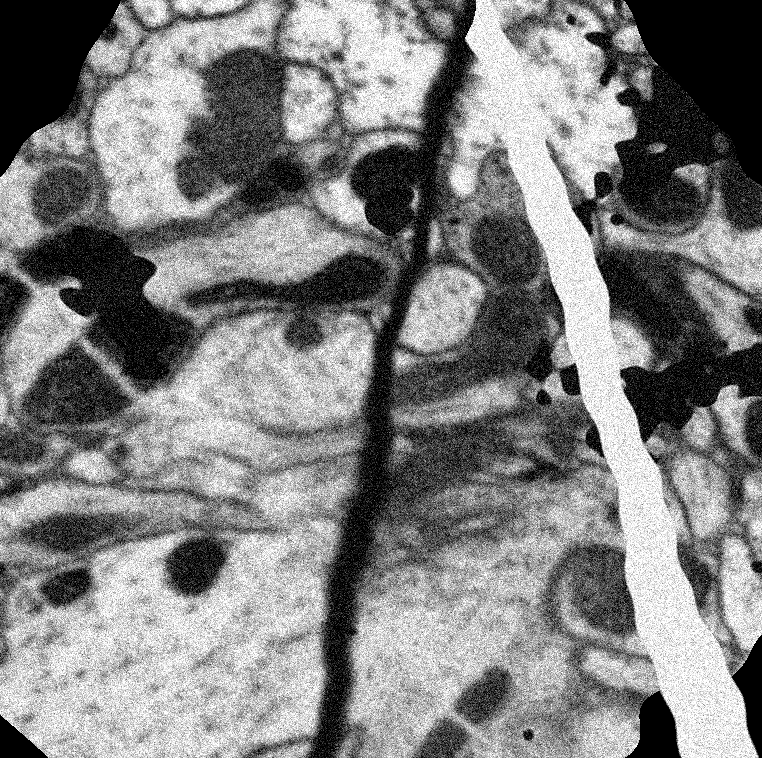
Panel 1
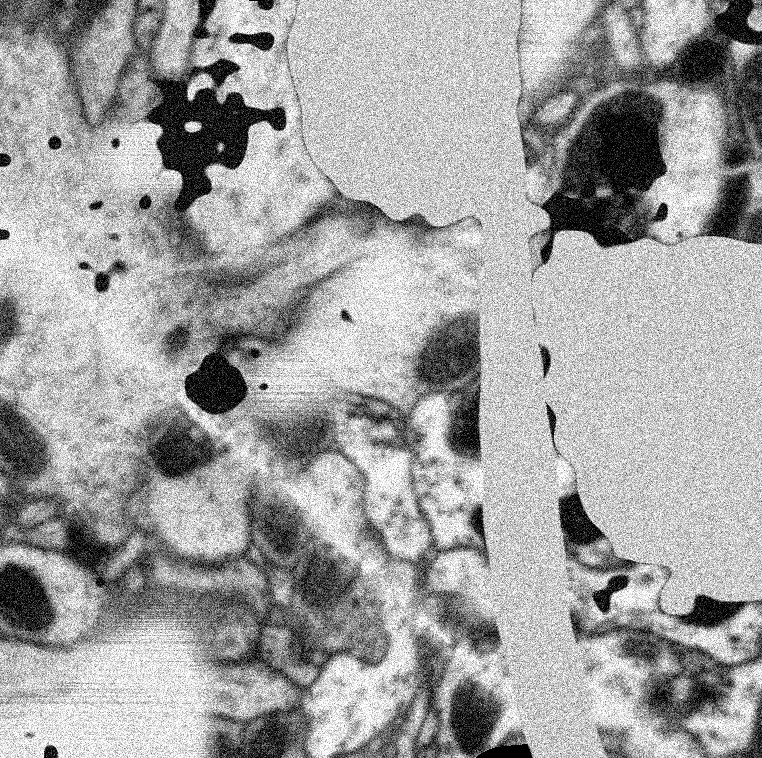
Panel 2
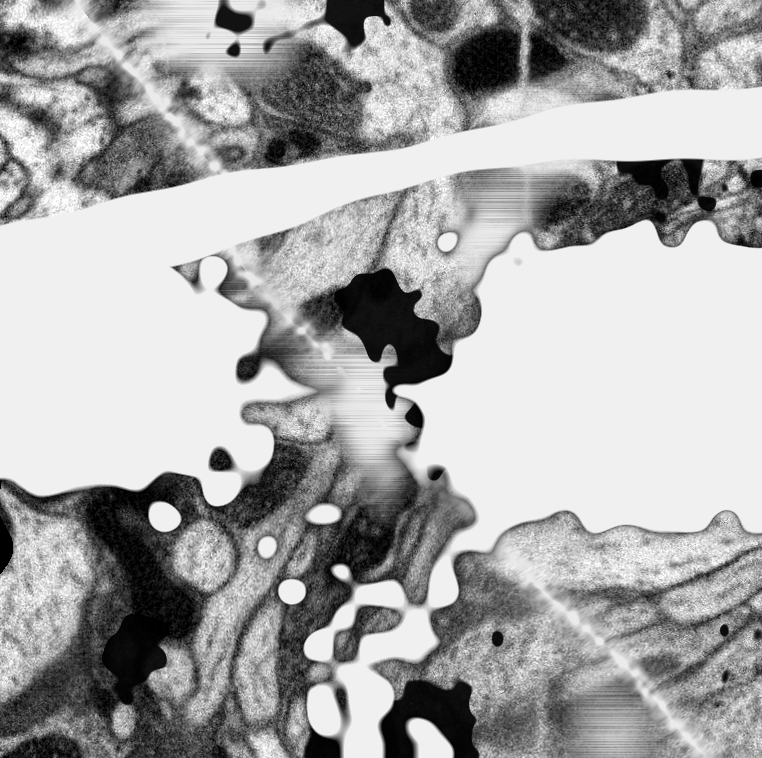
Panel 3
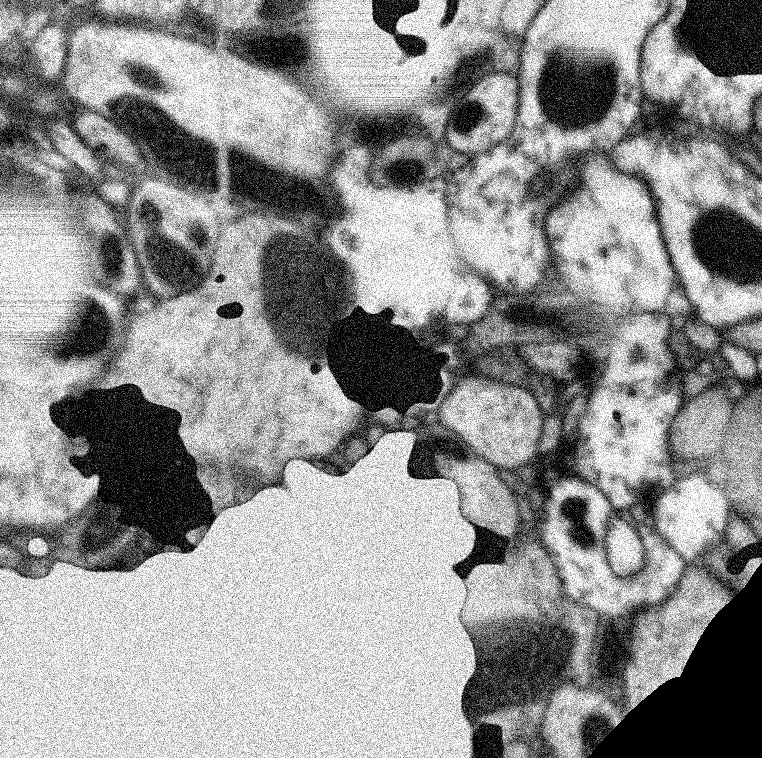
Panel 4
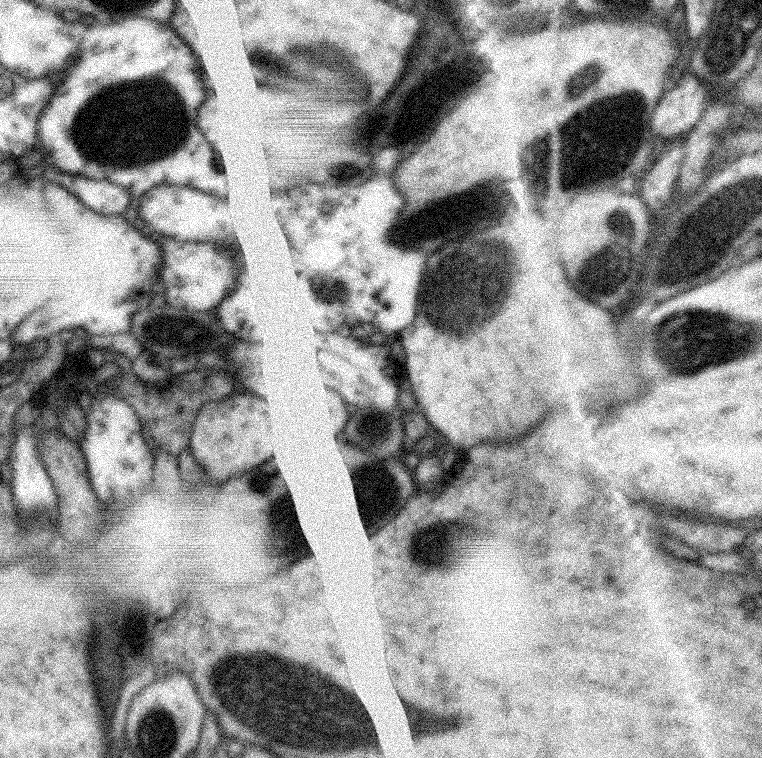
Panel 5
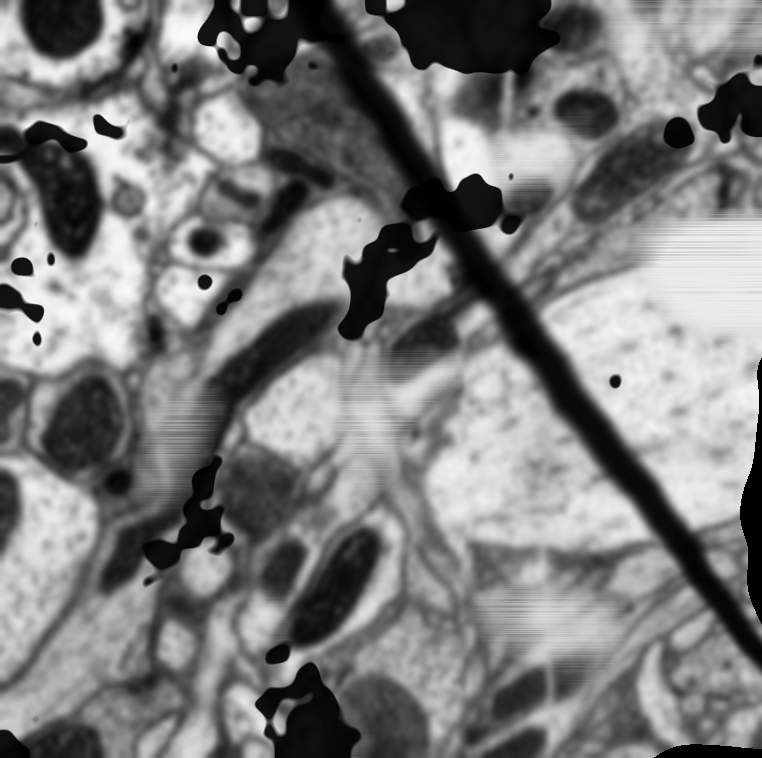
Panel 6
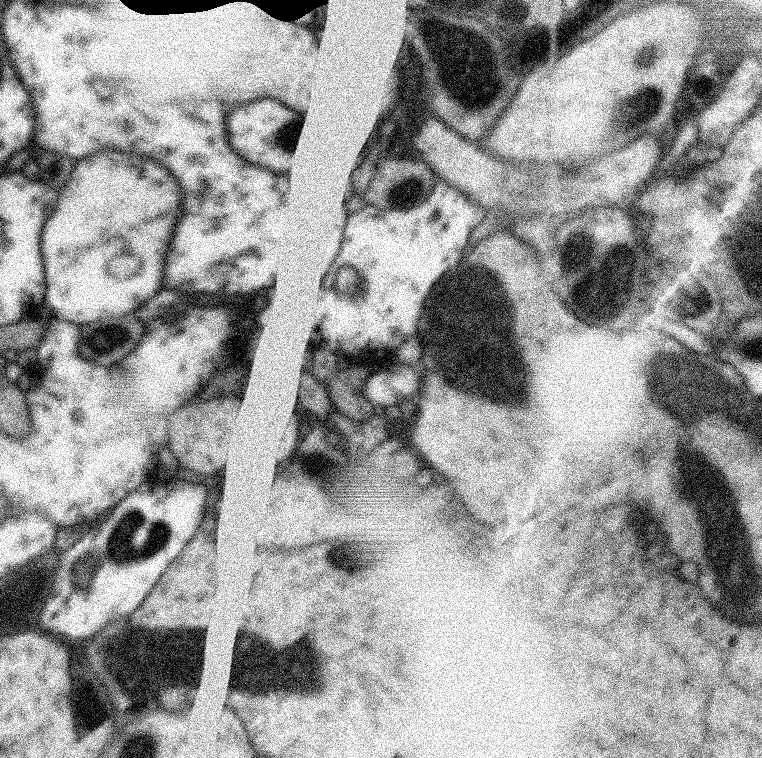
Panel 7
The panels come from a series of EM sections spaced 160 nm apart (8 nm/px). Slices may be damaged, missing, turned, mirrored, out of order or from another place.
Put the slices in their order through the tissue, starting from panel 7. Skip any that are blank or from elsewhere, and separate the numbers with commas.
7, 4, 5, 2, 1, 3, 6

